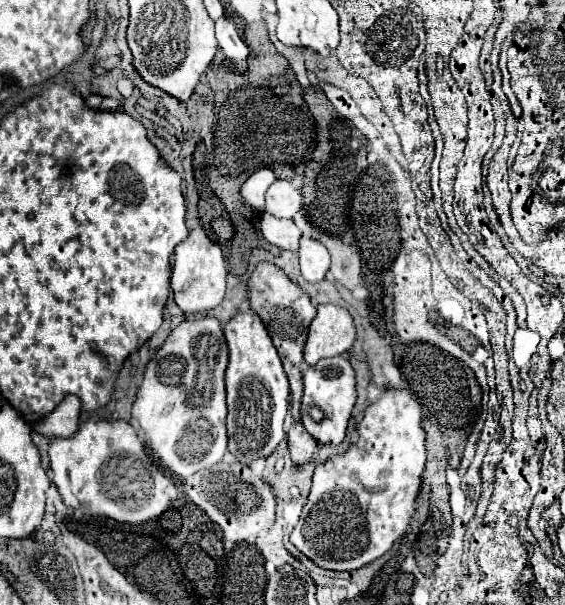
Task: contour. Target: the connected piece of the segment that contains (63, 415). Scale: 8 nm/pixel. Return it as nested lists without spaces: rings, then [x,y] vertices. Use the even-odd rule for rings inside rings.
[[[69,395],[51,415],[47,415],[41,423],[33,425],[33,429],[45,439],[69,437],[77,431],[79,411],[81,411],[81,401],[75,395]]]

